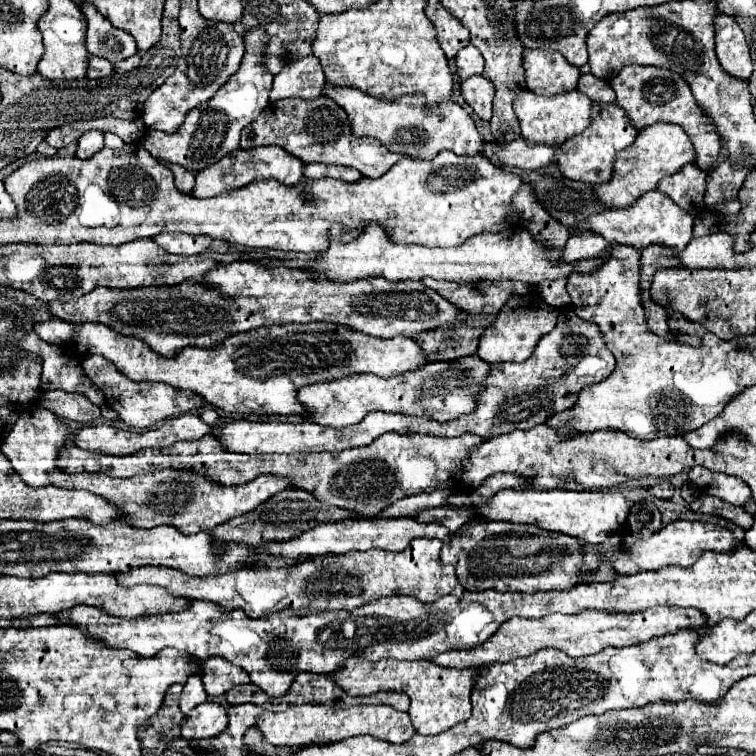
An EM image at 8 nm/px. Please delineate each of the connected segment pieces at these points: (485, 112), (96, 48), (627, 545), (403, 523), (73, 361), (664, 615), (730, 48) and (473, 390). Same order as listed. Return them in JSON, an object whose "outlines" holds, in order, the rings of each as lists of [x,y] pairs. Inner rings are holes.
{"outlines":[[[[470,76],[462,82],[462,96],[468,102],[468,106],[482,118],[490,120],[492,116],[492,100],[494,100],[494,84],[482,76]]],[[[80,4],[80,10],[86,16],[88,22],[88,36],[86,36],[86,48],[94,56],[102,56],[110,60],[112,64],[130,58],[138,52],[136,42],[130,34],[114,28],[94,6]]],[[[676,520],[644,540],[636,540],[630,534],[620,534],[620,536],[610,536],[604,544],[598,544],[598,546],[586,544],[584,568],[594,570],[598,566],[600,554],[606,554],[612,560],[612,566],[618,574],[638,574],[644,570],[658,570],[658,568],[670,566],[670,564],[686,568],[686,566],[692,566],[706,550],[732,552],[738,544],[740,544],[740,540],[734,536],[734,532],[728,528],[722,528],[718,524],[700,522],[700,520],[694,520],[694,522]]],[[[348,518],[342,522],[332,522],[332,524],[320,524],[306,534],[300,534],[298,538],[284,542],[284,544],[270,544],[262,548],[262,552],[268,552],[272,556],[322,556],[322,554],[344,554],[352,550],[388,550],[388,552],[402,552],[408,542],[414,538],[438,538],[444,544],[450,544],[452,534],[446,530],[442,524],[422,524],[414,518]]],[[[34,332],[26,334],[18,344],[19,348],[42,358],[42,390],[64,390],[80,392],[94,404],[104,404],[104,394],[94,386],[78,366],[78,358],[68,354],[58,344],[40,340]]],[[[654,606],[642,612],[600,612],[600,610],[582,610],[580,614],[548,614],[544,618],[510,618],[506,626],[500,626],[492,640],[486,640],[482,646],[474,650],[450,650],[436,658],[430,658],[438,666],[450,668],[480,668],[488,666],[490,662],[510,662],[518,656],[534,654],[540,648],[560,648],[572,658],[590,656],[600,652],[606,646],[632,646],[646,642],[656,636],[674,634],[678,630],[700,630],[706,622],[706,614],[694,608],[680,608],[680,606]]],[[[716,12],[714,16],[716,28],[716,56],[722,68],[734,78],[748,80],[752,74],[749,46],[744,34],[732,16]]],[[[474,354],[452,362],[430,362],[420,370],[412,370],[394,378],[360,374],[334,382],[304,386],[298,390],[298,400],[310,412],[308,420],[322,426],[346,428],[360,422],[368,412],[374,410],[426,416],[436,422],[448,422],[476,410],[476,394],[484,388],[490,370],[492,366]]]]}

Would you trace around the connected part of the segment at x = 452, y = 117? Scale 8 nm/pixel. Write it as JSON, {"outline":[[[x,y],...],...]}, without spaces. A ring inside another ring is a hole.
{"outline":[[[324,86],[324,94],[334,98],[350,118],[354,136],[372,136],[380,140],[390,152],[402,152],[410,158],[430,160],[442,150],[450,150],[460,156],[476,156],[482,150],[482,136],[470,118],[470,114],[456,102],[442,102],[436,110],[426,110],[422,96],[404,96],[394,102],[372,98],[354,88],[334,88]]]}

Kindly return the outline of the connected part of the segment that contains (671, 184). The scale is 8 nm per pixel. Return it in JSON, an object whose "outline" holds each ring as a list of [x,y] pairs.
{"outline":[[[686,164],[674,176],[666,176],[658,182],[658,190],[668,194],[680,208],[698,216],[704,208],[706,192],[706,172],[698,170],[694,164]]]}

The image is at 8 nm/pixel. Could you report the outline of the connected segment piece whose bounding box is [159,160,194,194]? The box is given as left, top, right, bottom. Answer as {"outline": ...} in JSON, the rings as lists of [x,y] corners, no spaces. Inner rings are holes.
{"outline":[[[159,160],[160,164],[166,165],[170,168],[170,170],[174,170],[174,182],[176,182],[176,188],[180,190],[180,192],[184,192],[184,194],[190,194],[190,190],[192,190],[192,186],[194,186],[194,172],[190,172],[190,170],[186,170],[186,168],[182,168],[182,166],[177,164],[172,164]]]}

